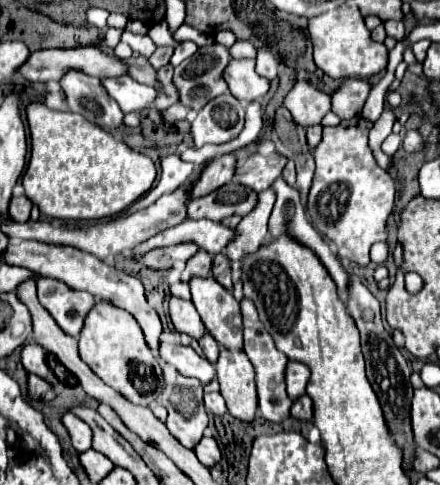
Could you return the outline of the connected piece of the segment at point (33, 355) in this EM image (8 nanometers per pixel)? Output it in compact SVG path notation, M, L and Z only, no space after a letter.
M27 344L23 346L21 350L21 362L25 366L25 370L29 374L37 374L41 376L45 382L49 382L51 386L57 386L59 380L57 376L51 372L51 368L47 366L47 360L45 360L45 350L41 346L35 346L35 344Z

